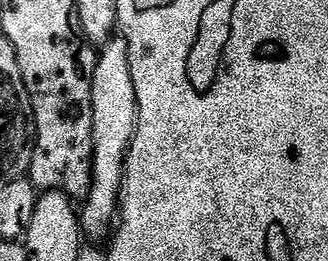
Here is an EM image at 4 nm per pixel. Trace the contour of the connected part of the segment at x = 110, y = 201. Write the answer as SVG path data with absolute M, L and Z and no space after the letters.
M122 37L110 39L105 44L105 46L101 48L101 50L98 52L98 55L99 60L94 60L93 70L91 73L91 100L93 101L93 137L95 138L95 144L93 145L93 169L91 170L91 188L89 189L87 198L81 207L81 226L83 228L84 236L86 236L88 240L103 238L105 238L104 240L106 240L108 236L112 234L113 226L111 227L111 222L113 224L116 222L121 206L123 177L127 169L127 151L129 148L131 148L131 138L133 138L135 135L135 124L139 122L139 106L137 105L137 93L133 89L133 77L131 76L131 70L129 69L129 49L127 48L126 39Z

